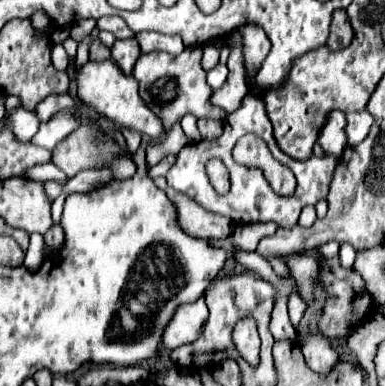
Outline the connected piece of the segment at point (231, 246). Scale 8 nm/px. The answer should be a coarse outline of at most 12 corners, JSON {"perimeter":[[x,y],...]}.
{"perimeter":[[275,223],[237,225],[224,239],[209,244],[223,249],[253,252],[259,239],[273,235]]}

